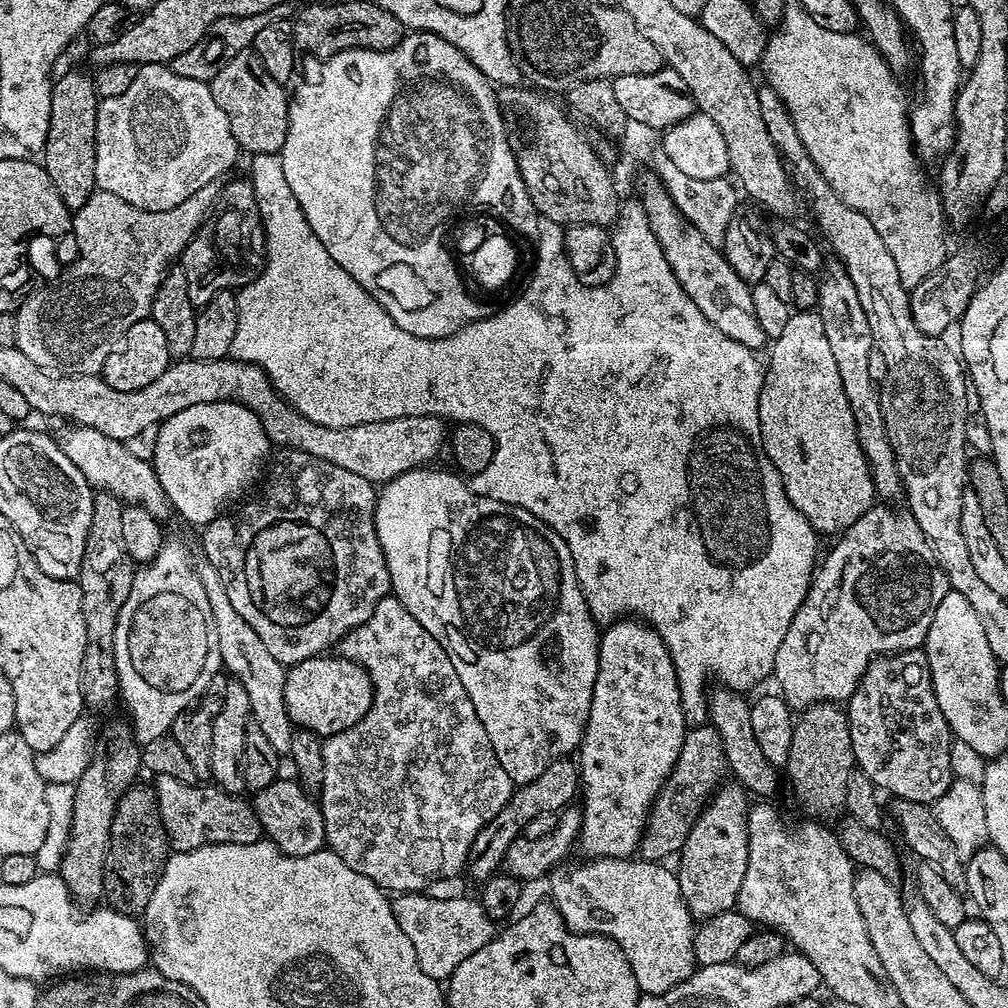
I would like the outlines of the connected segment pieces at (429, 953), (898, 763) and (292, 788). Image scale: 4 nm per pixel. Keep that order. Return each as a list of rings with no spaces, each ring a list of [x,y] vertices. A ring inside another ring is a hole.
[[[402,892],[399,893],[392,900],[392,913],[394,918],[398,918],[398,926],[402,926],[402,931],[406,933],[406,938],[410,938],[410,946],[414,946],[414,954],[418,954],[418,962],[422,966],[422,970],[426,974],[430,974],[430,978],[439,980],[441,982],[447,981],[448,977],[451,976],[453,970],[459,966],[462,962],[466,962],[466,958],[470,958],[470,954],[474,954],[476,950],[482,950],[482,946],[486,946],[492,941],[493,936],[498,932],[497,925],[488,916],[488,911],[481,906],[479,899],[472,898],[472,900],[467,900],[464,896],[452,896],[447,900],[444,896],[428,896],[432,894],[425,894],[424,892]]]
[[[923,651],[893,652],[873,660],[854,694],[846,701],[846,711],[855,767],[866,773],[881,793],[889,792],[889,797],[897,800],[931,806],[946,794],[946,790],[950,790],[954,779],[950,766],[954,733],[938,706],[928,658]]]
[[[281,778],[270,782],[262,791],[251,797],[252,809],[258,814],[258,822],[262,826],[264,836],[275,844],[279,852],[287,856],[305,856],[321,851],[325,847],[326,826],[320,813],[319,803],[312,800],[309,791],[299,779]]]

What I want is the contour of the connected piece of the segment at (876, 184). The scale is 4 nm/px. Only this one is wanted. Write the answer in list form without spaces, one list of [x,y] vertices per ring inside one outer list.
[[[796,2],[785,7],[784,16],[773,32],[776,33],[768,36],[768,45],[764,47],[762,68],[772,76],[792,76],[797,94],[808,96],[809,106],[816,108],[816,120],[809,122],[808,132],[806,128],[806,143],[814,166],[818,166],[822,178],[830,182],[846,206],[870,218],[874,230],[878,230],[878,238],[886,242],[886,250],[890,250],[898,265],[902,286],[909,290],[916,288],[942,266],[950,255],[950,248],[944,241],[946,217],[941,201],[933,189],[931,192],[924,188],[924,176],[920,173],[921,165],[910,131],[910,104],[904,101],[904,92],[896,81],[899,80],[897,73],[863,35],[826,30],[818,26],[818,22],[814,22]]]

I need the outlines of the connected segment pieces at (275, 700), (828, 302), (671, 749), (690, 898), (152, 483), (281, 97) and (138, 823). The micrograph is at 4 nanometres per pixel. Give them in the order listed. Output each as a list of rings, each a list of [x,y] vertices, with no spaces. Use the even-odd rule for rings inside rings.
[[[204,562],[199,565],[198,571],[202,586],[206,590],[206,598],[210,598],[210,611],[214,614],[214,626],[218,629],[218,650],[223,671],[231,679],[246,686],[246,695],[250,698],[250,710],[252,711],[250,719],[258,722],[262,735],[272,743],[274,750],[287,754],[290,750],[294,725],[284,701],[285,665],[280,664],[278,658],[270,654],[270,650],[266,650],[262,638],[258,638],[258,634],[254,634],[254,629],[247,624],[246,618],[242,618],[242,614],[234,610],[234,605],[230,603],[230,597],[226,594],[226,586],[222,586],[222,578],[218,578],[218,570],[214,570],[214,566]]]
[[[839,262],[829,263],[823,269],[818,283],[820,285],[818,311],[822,318],[822,327],[826,330],[826,339],[830,341],[834,362],[838,362],[842,390],[846,390],[846,402],[850,402],[850,414],[854,414],[862,454],[872,471],[877,497],[881,501],[892,502],[896,495],[898,497],[901,495],[902,485],[898,462],[894,458],[894,450],[886,434],[886,418],[882,414],[880,401],[882,392],[878,387],[878,381],[870,374],[870,354],[874,350],[870,322],[866,318],[866,312],[862,310],[862,302],[858,302],[858,292],[854,290],[854,282],[850,282],[846,270]]]
[[[621,618],[603,629],[598,650],[598,678],[588,711],[588,722],[580,738],[578,767],[582,789],[582,826],[578,848],[588,858],[609,856],[619,860],[631,857],[640,847],[648,811],[662,790],[678,750],[682,750],[686,721],[678,678],[668,647],[653,628],[636,618]]]
[[[721,784],[700,811],[686,842],[680,848],[680,865],[675,865],[674,871],[693,921],[703,922],[736,908],[738,890],[742,890],[742,878],[746,878],[749,807],[749,793],[739,784]]]
[[[76,424],[75,426],[64,426],[60,436],[55,437],[55,442],[82,470],[86,482],[93,490],[103,490],[114,494],[119,500],[123,500],[125,505],[137,504],[147,510],[150,515],[161,522],[167,521],[166,518],[171,515],[172,507],[162,490],[162,482],[158,482],[158,474],[152,468],[151,459],[139,456],[136,452],[131,452],[129,445],[122,440],[115,440],[102,430],[94,430],[85,424]]]
[[[239,52],[237,56],[230,58],[230,62],[226,62],[226,66],[222,66],[218,74],[214,74],[210,87],[214,102],[218,102],[226,118],[230,118],[230,130],[236,139],[237,149],[244,151],[245,148],[252,156],[279,153],[286,142],[290,96],[285,85],[274,82],[274,78],[266,74],[255,52]]]
[[[137,782],[122,794],[112,815],[104,862],[103,899],[116,911],[139,917],[162,878],[169,855],[168,835],[160,817],[156,793],[149,785],[147,788],[143,782]]]

